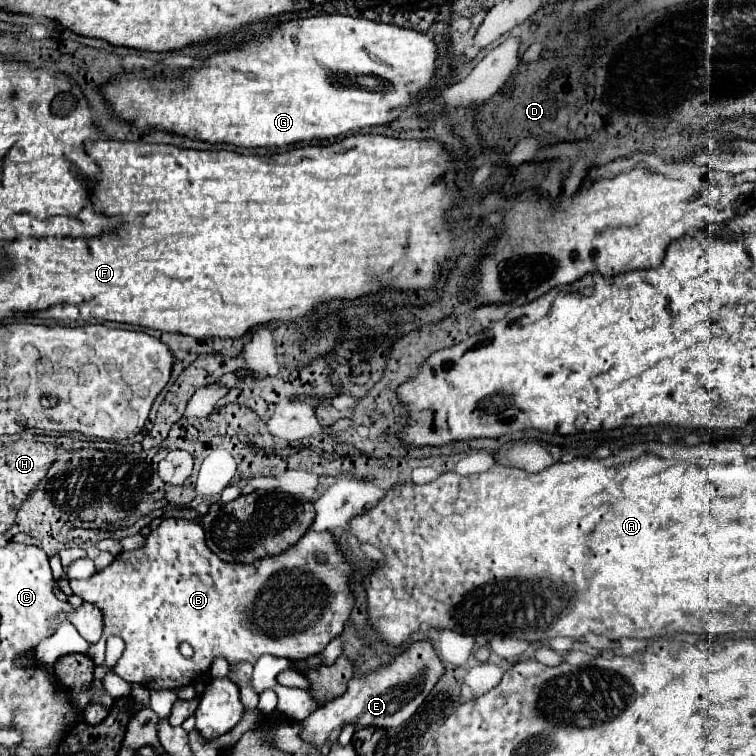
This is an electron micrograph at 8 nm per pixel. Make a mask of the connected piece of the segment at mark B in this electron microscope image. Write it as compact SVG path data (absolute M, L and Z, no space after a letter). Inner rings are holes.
M164 519L154 531L150 531L150 535L146 537L146 543L140 549L136 549L132 553L124 553L124 555L120 555L120 559L116 555L114 561L106 569L94 573L86 581L70 581L70 587L72 587L74 595L80 595L84 601L94 603L96 607L100 607L100 611L104 615L104 633L102 633L102 639L96 645L90 645L90 649L88 649L88 655L94 659L96 665L100 665L104 661L106 639L110 635L118 635L118 637L124 639L126 649L124 649L122 657L118 659L116 667L112 669L112 673L120 675L128 683L138 683L138 685L142 685L146 689L156 689L156 691L160 691L160 689L172 689L172 691L176 691L176 689L180 689L184 685L190 685L200 675L208 673L208 669L212 667L212 663L214 663L216 657L224 657L230 665L238 665L238 663L252 663L254 665L256 659L260 655L266 655L266 653L268 655L276 655L276 657L286 657L290 661L302 661L302 659L308 659L308 657L320 653L334 637L338 637L344 631L344 623L348 621L348 615L352 611L354 599L352 599L350 589L348 589L350 573L352 573L352 569L348 567L348 563L340 555L336 543L334 543L334 537L330 533L326 533L326 531L324 533L316 533L316 531L308 529L304 533L304 537L296 545L292 545L290 549L286 549L280 555L270 555L270 557L258 559L258 561L254 561L250 565L230 565L228 561L222 561L216 553L212 553L206 547L206 543L204 543L204 531L202 531L202 527L196 521L190 521L190 519ZM180 643L190 643L192 649L194 649L194 655L192 657L184 657L180 653L180 649L178 649Z

